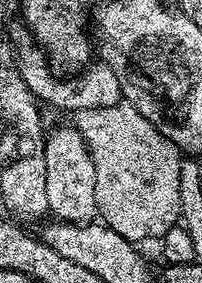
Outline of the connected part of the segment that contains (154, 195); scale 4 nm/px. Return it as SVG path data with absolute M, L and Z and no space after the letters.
M127 103L108 108L88 110L81 114L80 130L90 148L90 157L94 160L96 171L97 212L101 220L126 241L137 243L149 237L161 239L169 229L179 224L180 193L178 179L180 177L179 158L174 158L176 148L164 135L155 132L152 123L142 118L139 111Z

